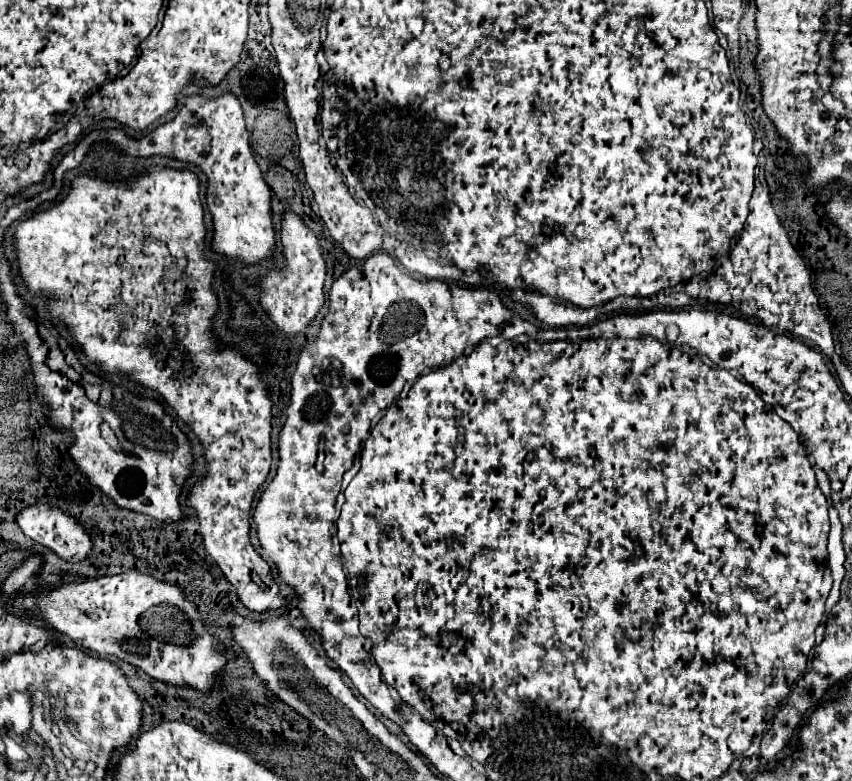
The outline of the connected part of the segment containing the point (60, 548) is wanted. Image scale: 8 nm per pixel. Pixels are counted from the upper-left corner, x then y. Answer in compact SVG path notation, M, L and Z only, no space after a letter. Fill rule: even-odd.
M38 504L38 506L30 506L26 510L22 510L18 516L16 516L16 522L18 526L22 528L22 532L32 538L34 542L40 542L42 546L54 550L60 558L64 560L70 560L70 562L80 562L84 560L88 554L90 554L90 548L92 548L92 542L90 542L90 536L86 534L86 530L72 518L68 516L66 512L62 512L60 508L52 508L52 506L44 506L44 504Z

